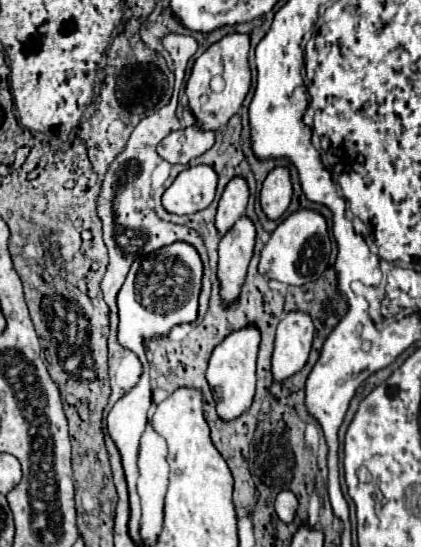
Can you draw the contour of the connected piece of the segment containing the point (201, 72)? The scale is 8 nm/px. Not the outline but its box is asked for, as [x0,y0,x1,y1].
[186,32,252,130]

